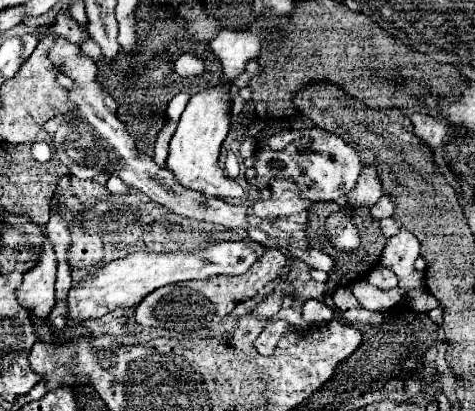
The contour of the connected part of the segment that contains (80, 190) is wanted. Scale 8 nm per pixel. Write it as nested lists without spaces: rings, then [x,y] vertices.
[[[72,177],[72,187],[74,187],[74,193],[76,197],[86,205],[86,207],[92,207],[98,199],[102,199],[104,195],[108,195],[108,189],[98,185],[96,181],[80,181],[80,179],[74,179]]]

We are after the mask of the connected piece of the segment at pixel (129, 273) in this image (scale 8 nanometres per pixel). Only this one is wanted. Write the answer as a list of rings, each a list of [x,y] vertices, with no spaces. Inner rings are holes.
[[[222,241],[198,251],[128,253],[118,261],[112,261],[104,267],[88,271],[78,283],[72,283],[66,299],[66,305],[68,305],[66,317],[72,321],[98,319],[104,313],[110,313],[118,307],[134,307],[148,293],[170,283],[180,283],[188,279],[208,279],[212,275],[240,275],[240,273],[246,273],[248,267],[258,257],[262,257],[264,251],[266,251],[264,245],[252,243],[252,241]]]

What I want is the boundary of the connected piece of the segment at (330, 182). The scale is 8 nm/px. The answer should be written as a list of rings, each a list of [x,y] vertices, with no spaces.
[[[280,129],[274,135],[258,141],[256,147],[256,181],[260,189],[270,187],[274,179],[290,179],[296,183],[302,199],[310,201],[334,201],[346,195],[364,165],[354,149],[350,149],[338,135],[324,129]]]

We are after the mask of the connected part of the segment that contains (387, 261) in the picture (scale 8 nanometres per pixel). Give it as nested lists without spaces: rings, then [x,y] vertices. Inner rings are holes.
[[[398,231],[398,235],[390,237],[380,255],[380,265],[388,267],[398,276],[398,286],[406,289],[407,293],[424,287],[424,273],[414,271],[414,261],[418,255],[420,243],[410,231]]]

